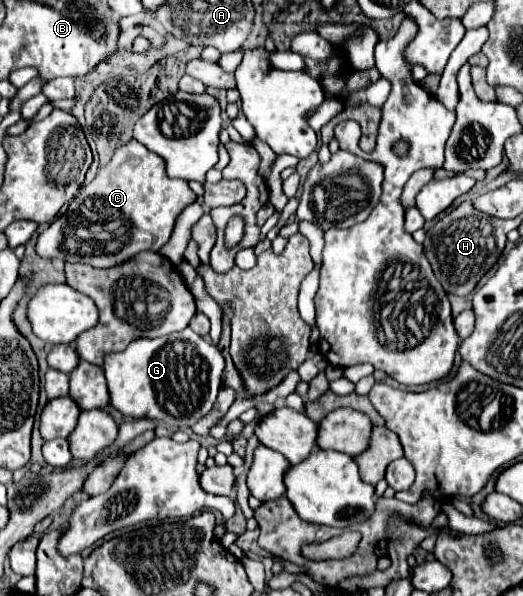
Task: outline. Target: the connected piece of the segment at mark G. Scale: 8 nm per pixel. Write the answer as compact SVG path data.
M186 327L166 337L136 339L124 351L106 355L102 369L114 409L134 419L148 417L172 427L188 427L212 409L222 385L224 357L216 345Z

